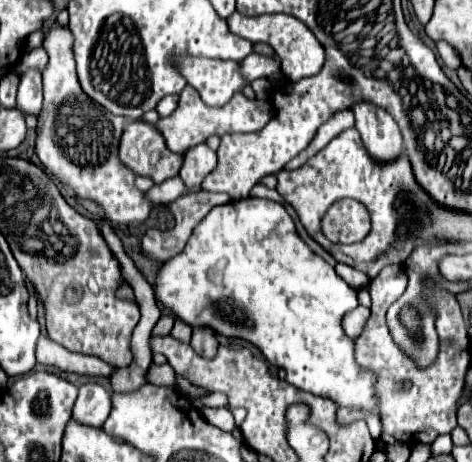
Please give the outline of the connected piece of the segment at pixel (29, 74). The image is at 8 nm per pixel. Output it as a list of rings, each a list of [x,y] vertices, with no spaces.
[[[30,68],[20,76],[18,86],[18,110],[22,114],[40,114],[42,108],[42,72],[38,68]]]

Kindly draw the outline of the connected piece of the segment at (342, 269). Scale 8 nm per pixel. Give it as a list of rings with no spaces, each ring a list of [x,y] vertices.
[[[336,264],[336,272],[338,272],[352,288],[356,288],[356,290],[362,290],[362,288],[366,288],[366,286],[370,284],[370,278],[368,278],[366,274],[350,268],[348,264]]]

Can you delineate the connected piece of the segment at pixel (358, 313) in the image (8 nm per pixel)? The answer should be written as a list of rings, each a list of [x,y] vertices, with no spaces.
[[[358,306],[356,310],[352,310],[352,312],[346,316],[346,322],[342,322],[342,324],[344,324],[346,334],[348,334],[352,340],[356,340],[356,338],[362,334],[362,330],[366,328],[368,316],[370,316],[370,310],[364,308],[364,306]]]

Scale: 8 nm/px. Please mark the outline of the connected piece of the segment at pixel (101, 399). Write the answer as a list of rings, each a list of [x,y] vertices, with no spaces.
[[[96,382],[80,386],[78,398],[74,404],[74,418],[86,426],[102,426],[110,414],[112,394]]]

